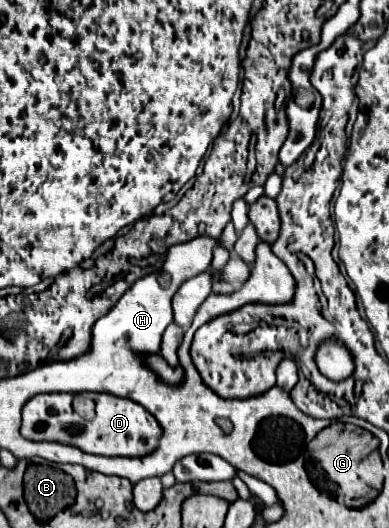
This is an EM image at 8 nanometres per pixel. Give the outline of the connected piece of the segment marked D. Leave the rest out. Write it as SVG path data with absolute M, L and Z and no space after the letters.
M43 393L31 397L23 407L21 435L29 441L57 441L75 445L85 453L111 457L143 457L157 447L161 427L157 419L141 405L109 393L89 393L89 397L97 403L97 415L91 421L81 419L71 409L73 393Z

